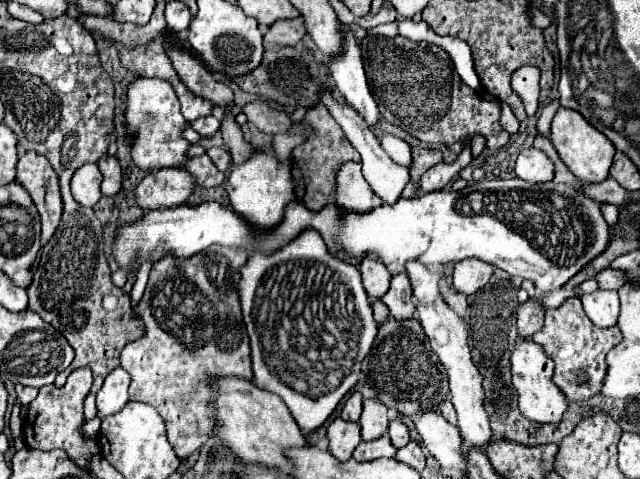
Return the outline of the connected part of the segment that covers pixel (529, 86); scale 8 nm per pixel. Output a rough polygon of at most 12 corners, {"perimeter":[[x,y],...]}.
{"perimeter":[[522,66],[512,74],[512,88],[534,116],[540,94],[538,68]]}

